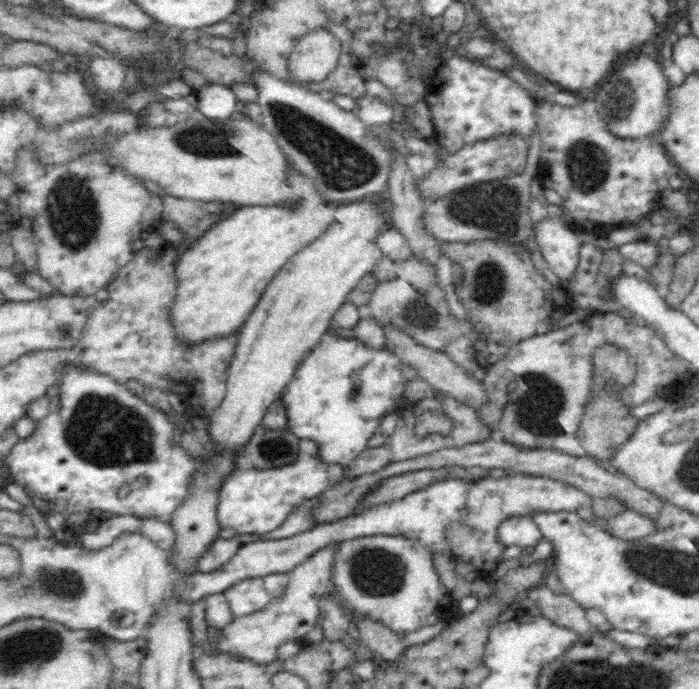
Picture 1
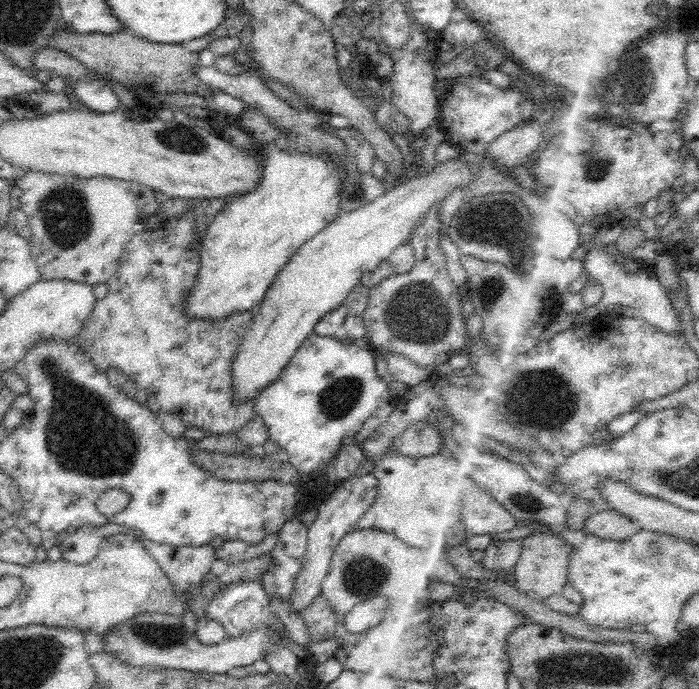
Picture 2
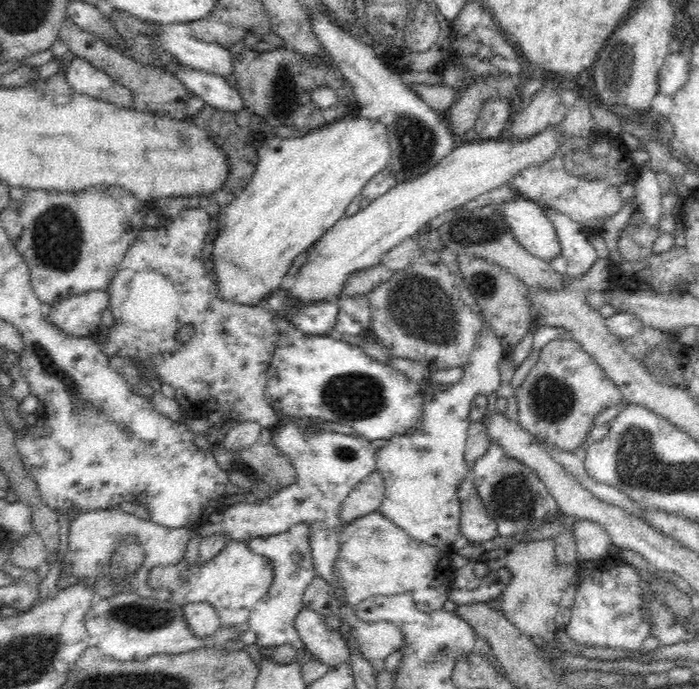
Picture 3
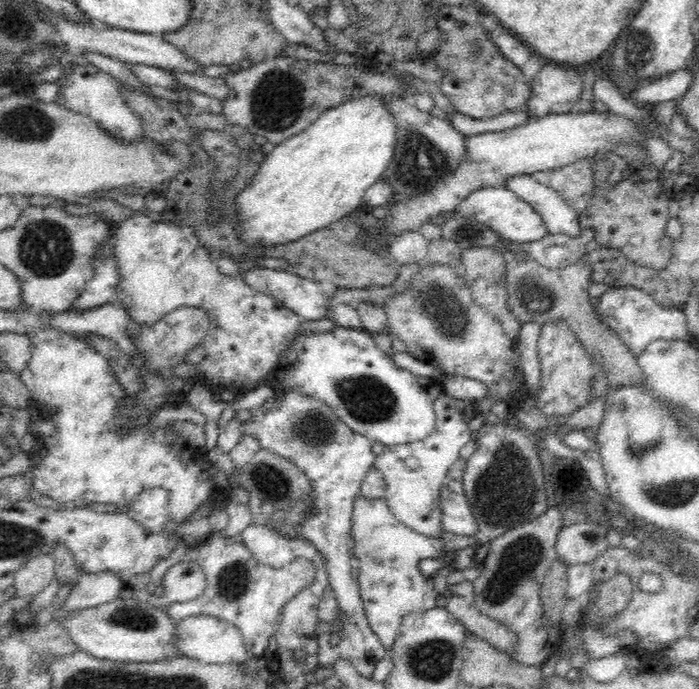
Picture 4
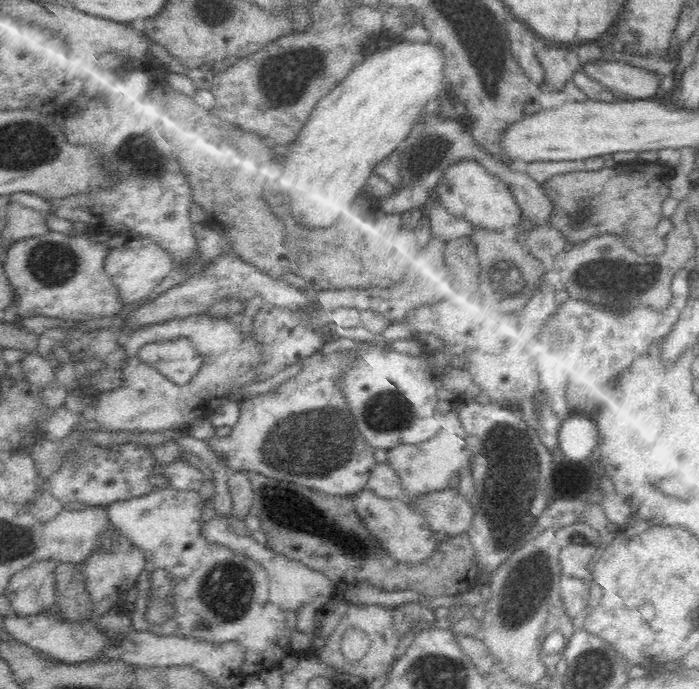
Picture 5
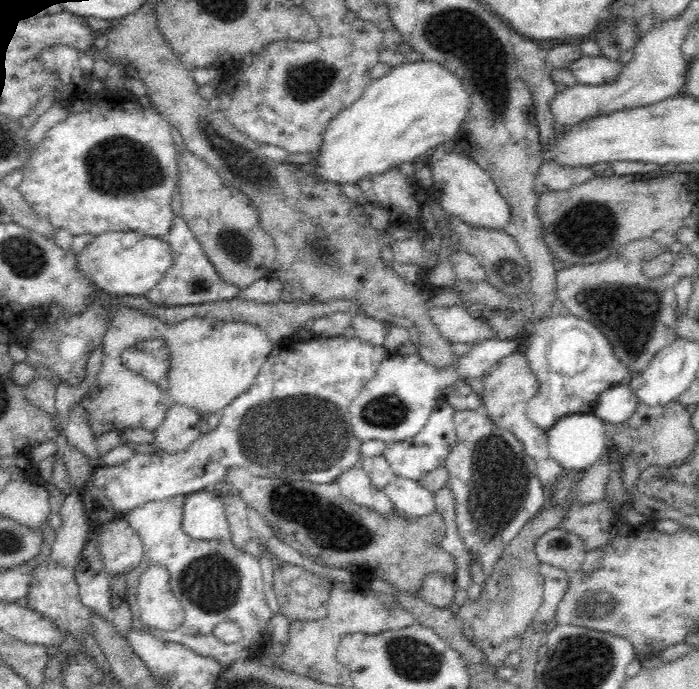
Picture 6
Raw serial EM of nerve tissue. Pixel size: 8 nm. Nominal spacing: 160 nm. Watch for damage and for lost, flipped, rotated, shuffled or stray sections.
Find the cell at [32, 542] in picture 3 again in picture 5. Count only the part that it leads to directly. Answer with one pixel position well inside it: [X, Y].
[32, 592]

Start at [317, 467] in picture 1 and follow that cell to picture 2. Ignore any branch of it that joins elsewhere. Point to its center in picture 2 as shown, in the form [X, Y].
[80, 438]

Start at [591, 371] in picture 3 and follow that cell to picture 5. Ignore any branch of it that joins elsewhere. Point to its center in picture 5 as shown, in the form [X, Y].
[542, 305]

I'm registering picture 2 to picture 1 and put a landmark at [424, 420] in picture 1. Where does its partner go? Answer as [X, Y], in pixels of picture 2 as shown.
[407, 423]

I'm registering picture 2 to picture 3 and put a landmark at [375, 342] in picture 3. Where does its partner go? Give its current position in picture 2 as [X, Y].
[371, 343]

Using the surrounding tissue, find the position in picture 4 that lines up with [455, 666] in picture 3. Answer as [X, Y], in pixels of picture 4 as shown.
[458, 663]

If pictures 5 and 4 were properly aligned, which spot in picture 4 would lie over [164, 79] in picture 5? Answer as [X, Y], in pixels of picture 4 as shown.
[166, 85]

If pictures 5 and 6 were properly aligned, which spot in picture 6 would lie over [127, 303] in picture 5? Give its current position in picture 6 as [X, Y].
[110, 299]

